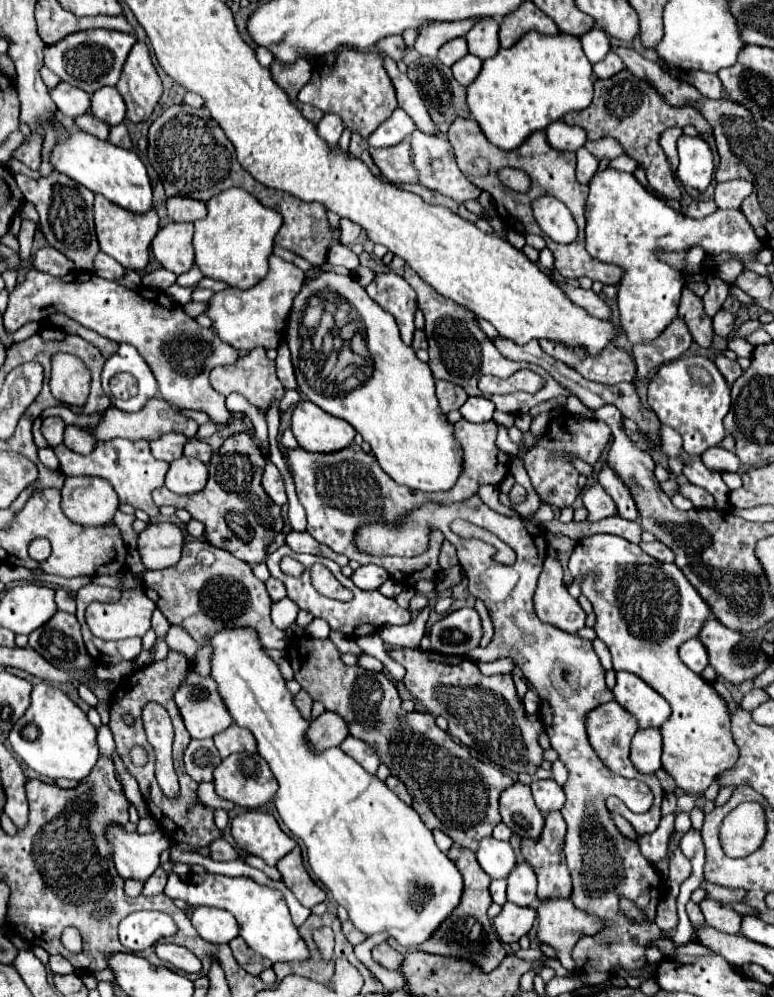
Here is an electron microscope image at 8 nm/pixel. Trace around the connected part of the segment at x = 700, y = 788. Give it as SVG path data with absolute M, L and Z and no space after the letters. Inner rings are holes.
M590 535L580 539L568 565L574 579L582 579L580 589L582 595L592 603L596 611L596 633L612 653L614 671L630 671L642 677L650 687L654 687L672 707L670 719L660 727L664 737L664 751L662 751L662 767L668 775L676 779L676 785L682 787L686 793L704 793L714 777L734 767L738 759L738 747L732 741L730 733L730 713L726 701L714 691L714 687L704 681L700 675L690 671L678 657L678 647L698 635L704 621L712 615L706 601L698 595L698 591L690 585L686 575L668 563L660 563L658 559L646 555L638 545L618 537L618 535Z

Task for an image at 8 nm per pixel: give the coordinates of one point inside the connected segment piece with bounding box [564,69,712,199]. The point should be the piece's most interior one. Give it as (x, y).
(629, 109)

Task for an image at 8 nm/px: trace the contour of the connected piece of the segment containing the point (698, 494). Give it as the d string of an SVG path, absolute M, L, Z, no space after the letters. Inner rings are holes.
M692 483L678 485L678 493L682 497L690 499L696 509L714 509L714 497L706 489L702 489L698 485L692 485Z

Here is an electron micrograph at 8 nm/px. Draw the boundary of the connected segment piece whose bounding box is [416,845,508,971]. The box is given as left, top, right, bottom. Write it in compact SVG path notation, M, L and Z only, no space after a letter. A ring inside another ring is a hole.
M454 845L446 855L454 861L458 871L462 873L464 893L462 893L460 905L446 917L446 921L442 921L438 931L434 931L434 935L430 939L426 939L426 943L418 945L416 949L422 949L422 951L434 953L434 955L466 959L466 961L472 961L476 967L480 967L480 971L494 971L502 963L502 959L508 955L508 951L502 947L502 943L492 927L492 921L486 915L486 911L492 903L490 893L488 893L488 885L492 879L482 871L482 867L476 861L476 855L472 851Z

